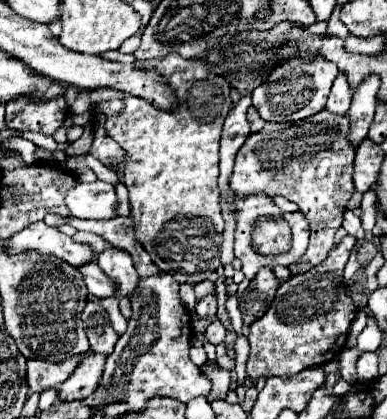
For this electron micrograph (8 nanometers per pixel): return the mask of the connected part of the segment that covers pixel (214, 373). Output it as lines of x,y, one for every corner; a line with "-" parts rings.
205,364
203,366
203,374
213,382
213,388
211,388
211,394
207,396
207,400
223,400
229,392
229,372
219,368
219,366
213,366
213,364

